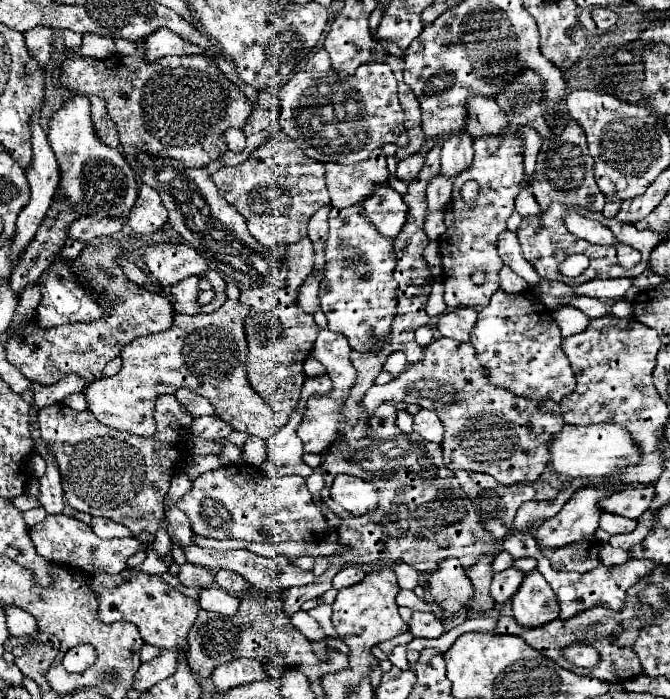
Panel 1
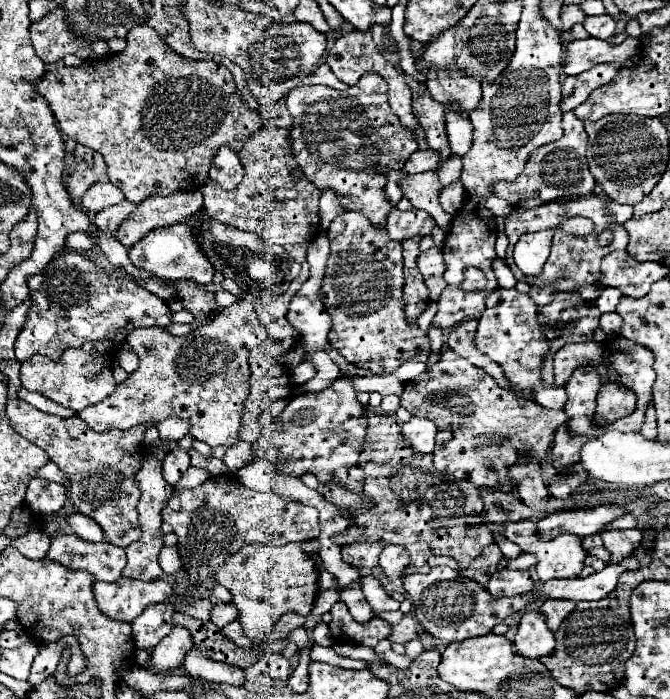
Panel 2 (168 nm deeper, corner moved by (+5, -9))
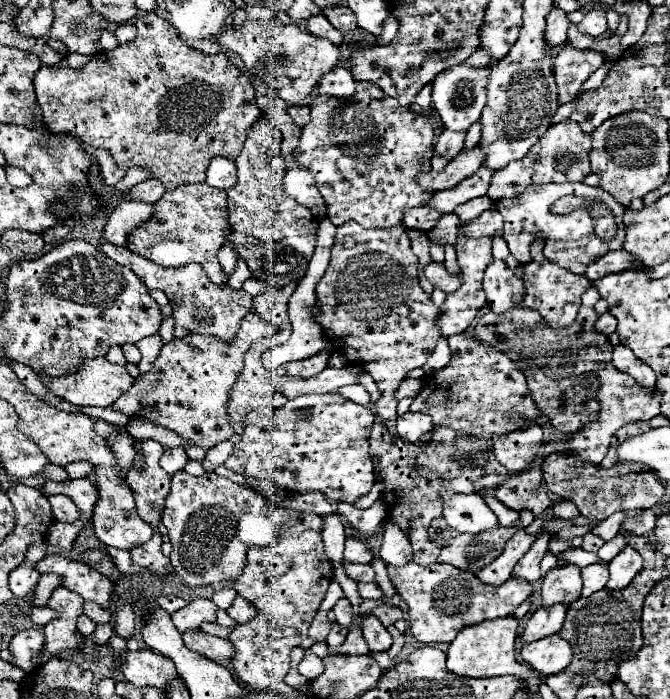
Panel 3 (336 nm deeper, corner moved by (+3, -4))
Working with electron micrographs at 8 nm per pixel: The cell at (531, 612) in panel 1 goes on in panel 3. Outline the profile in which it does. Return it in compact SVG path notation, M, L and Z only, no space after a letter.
M555 634L523 646L521 658L541 676L551 676L563 672L569 666L569 662L573 660L573 652L571 644L567 644L567 640L561 640L561 636Z

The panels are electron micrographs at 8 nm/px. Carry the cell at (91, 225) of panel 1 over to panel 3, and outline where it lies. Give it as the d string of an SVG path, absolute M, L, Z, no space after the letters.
M151 178L151 180L145 180L145 182L137 184L137 186L133 186L129 190L129 194L139 198L139 200L143 200L143 202L153 204L153 202L157 202L165 194L165 188L163 188L163 184L159 184L159 180Z

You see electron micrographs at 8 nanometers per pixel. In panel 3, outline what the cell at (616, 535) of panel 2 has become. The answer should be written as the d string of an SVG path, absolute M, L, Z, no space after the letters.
M629 546L611 560L609 564L609 582L607 582L607 588L609 590L623 590L631 584L631 580L635 578L635 574L639 572L641 568L641 556L631 550Z

